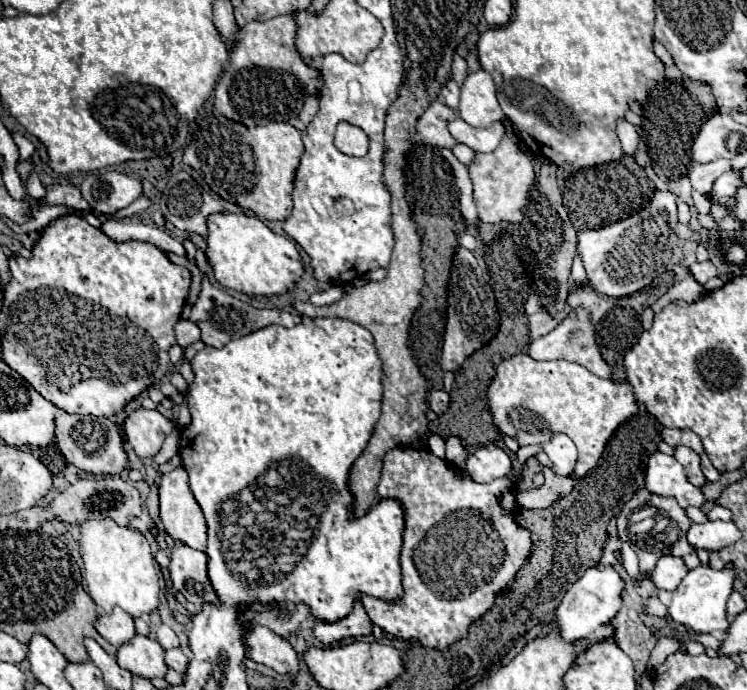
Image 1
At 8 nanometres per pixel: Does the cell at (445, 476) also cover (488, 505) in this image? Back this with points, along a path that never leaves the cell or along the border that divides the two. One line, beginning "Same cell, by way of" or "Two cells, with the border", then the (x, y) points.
Same cell, by way of (463, 497)

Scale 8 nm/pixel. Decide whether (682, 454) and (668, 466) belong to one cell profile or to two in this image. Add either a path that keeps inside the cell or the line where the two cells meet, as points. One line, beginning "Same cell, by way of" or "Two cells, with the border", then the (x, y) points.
Two cells, with the border (674, 456), (686, 469), (690, 482), (701, 488)

